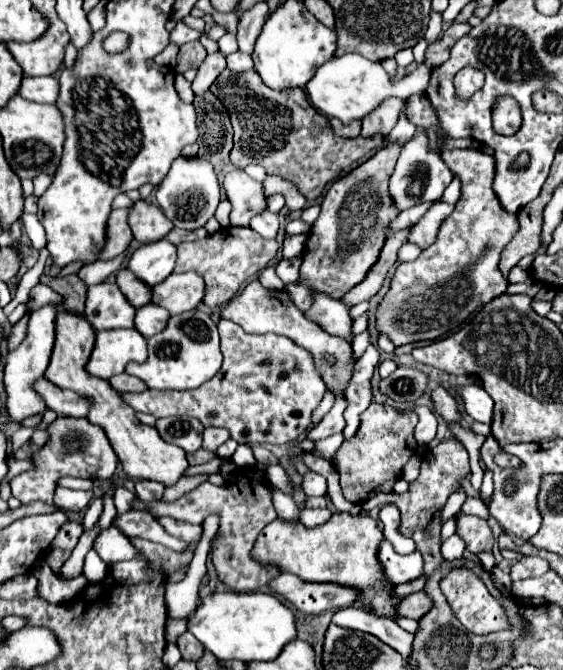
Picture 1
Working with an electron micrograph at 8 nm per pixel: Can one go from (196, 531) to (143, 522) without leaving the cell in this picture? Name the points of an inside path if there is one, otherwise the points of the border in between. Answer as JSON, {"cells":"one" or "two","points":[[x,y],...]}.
{"cells":"two","points":[[158,516],[159,523],[163,526],[163,529],[166,530],[166,532],[168,532],[170,536],[173,536],[178,540],[187,542],[189,545]]}

